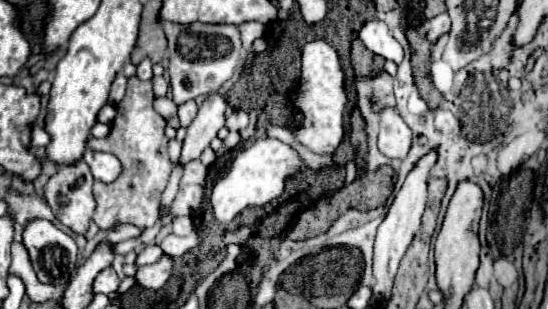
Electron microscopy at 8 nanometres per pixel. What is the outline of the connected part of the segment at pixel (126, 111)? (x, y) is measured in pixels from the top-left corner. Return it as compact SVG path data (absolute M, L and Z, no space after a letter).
M131 76L127 82L127 94L117 104L117 116L111 124L111 134L103 140L89 138L89 148L99 152L115 154L123 166L119 178L111 184L95 182L93 196L95 196L95 214L93 222L101 230L109 230L115 224L133 224L137 228L149 228L155 224L159 216L161 194L167 186L171 174L171 162L167 156L167 142L165 136L165 120L153 110L153 88L151 80L143 82L137 76Z

